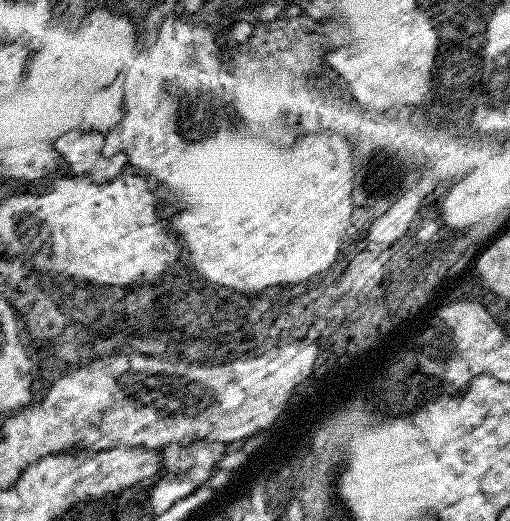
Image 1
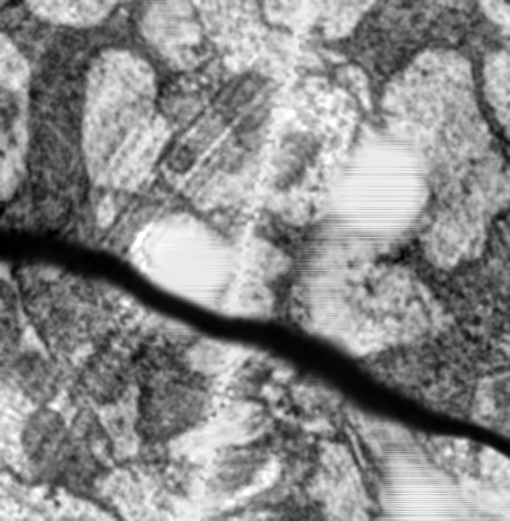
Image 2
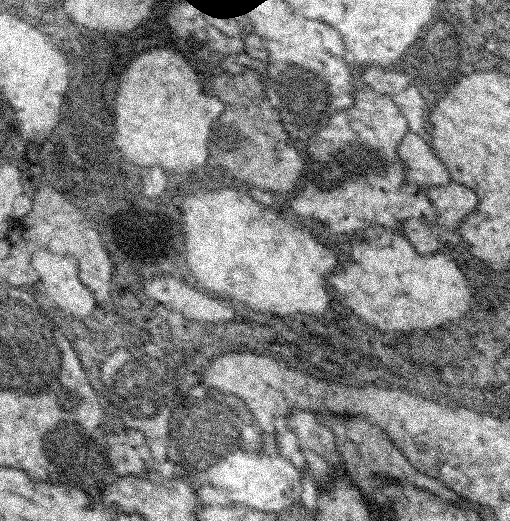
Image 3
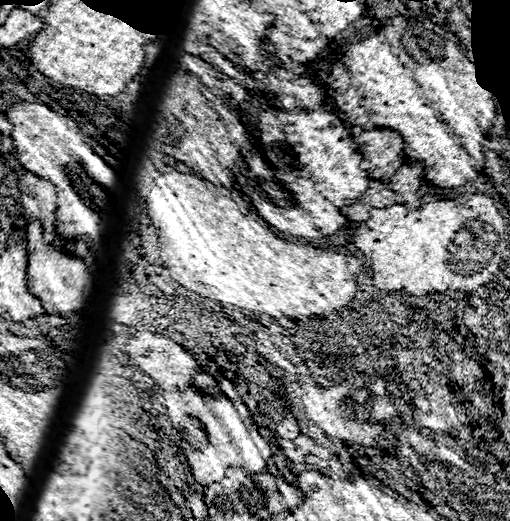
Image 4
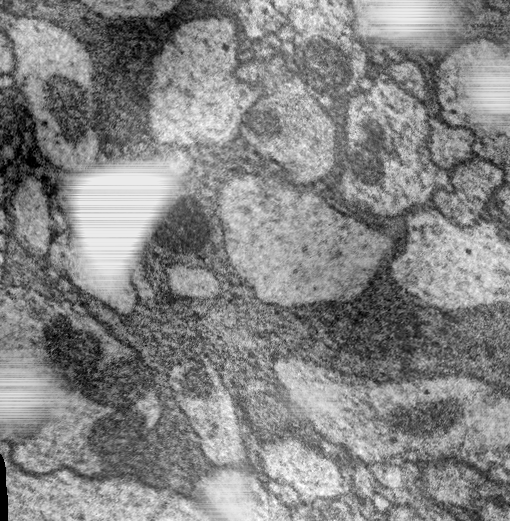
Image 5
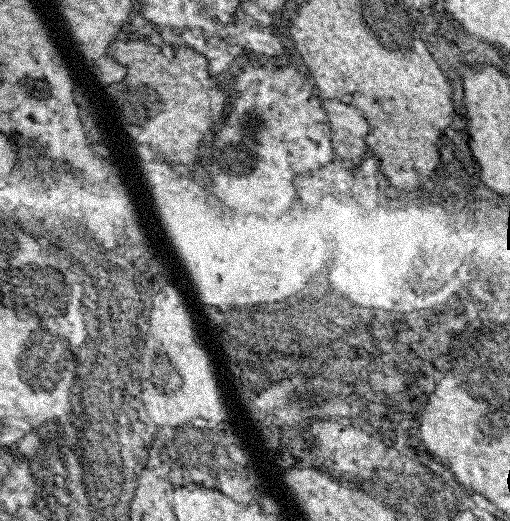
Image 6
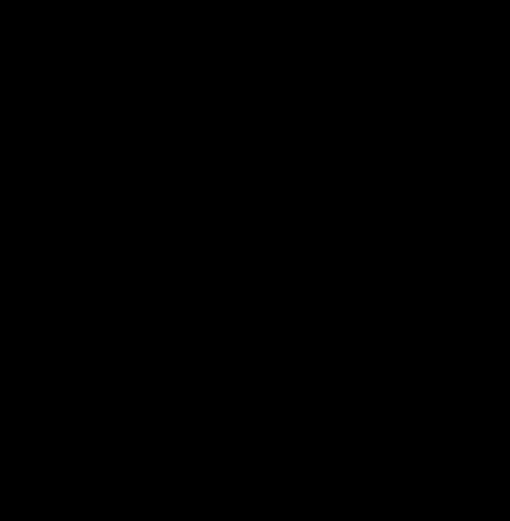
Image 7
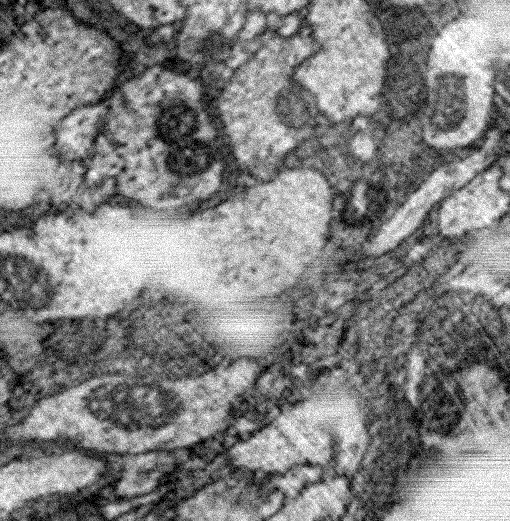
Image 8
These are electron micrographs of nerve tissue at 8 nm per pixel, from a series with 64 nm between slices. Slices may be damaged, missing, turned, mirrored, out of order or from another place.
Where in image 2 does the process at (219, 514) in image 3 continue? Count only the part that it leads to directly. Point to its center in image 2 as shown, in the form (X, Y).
(245, 479)

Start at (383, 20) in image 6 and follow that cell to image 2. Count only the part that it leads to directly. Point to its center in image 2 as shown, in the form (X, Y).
(432, 105)

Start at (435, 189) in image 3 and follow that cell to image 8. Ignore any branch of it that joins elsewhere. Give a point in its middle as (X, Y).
(54, 176)

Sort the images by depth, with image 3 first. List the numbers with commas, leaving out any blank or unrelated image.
3, 2, 5, 1, 8, 4, 6

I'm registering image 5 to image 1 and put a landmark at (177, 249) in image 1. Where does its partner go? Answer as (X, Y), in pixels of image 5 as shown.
(395, 269)

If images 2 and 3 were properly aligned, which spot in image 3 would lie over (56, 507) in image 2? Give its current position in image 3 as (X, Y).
(73, 509)

